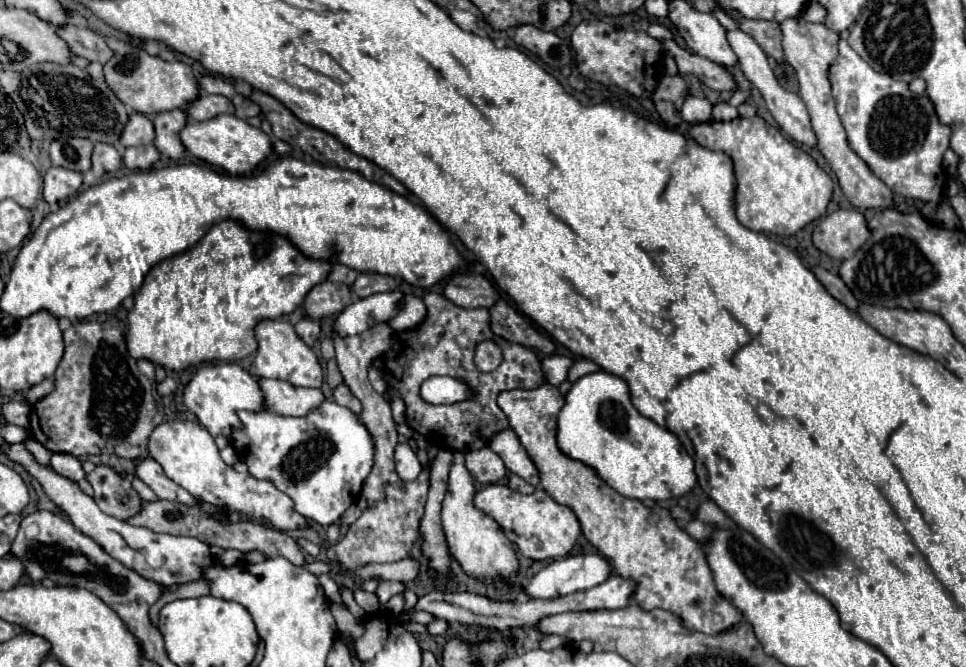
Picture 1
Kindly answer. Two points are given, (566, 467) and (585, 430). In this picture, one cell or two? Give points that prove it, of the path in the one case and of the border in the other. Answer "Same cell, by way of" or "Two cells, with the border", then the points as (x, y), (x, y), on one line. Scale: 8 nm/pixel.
Two cells, with the border (565, 397), (565, 406), (560, 410), (557, 419), (558, 448), (566, 456), (571, 456), (574, 460), (579, 460), (595, 468), (604, 482)

